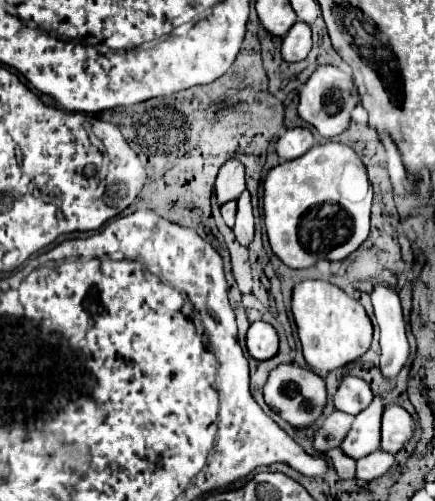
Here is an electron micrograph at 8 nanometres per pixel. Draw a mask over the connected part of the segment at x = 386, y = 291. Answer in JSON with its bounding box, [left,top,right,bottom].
[371,283,411,381]

